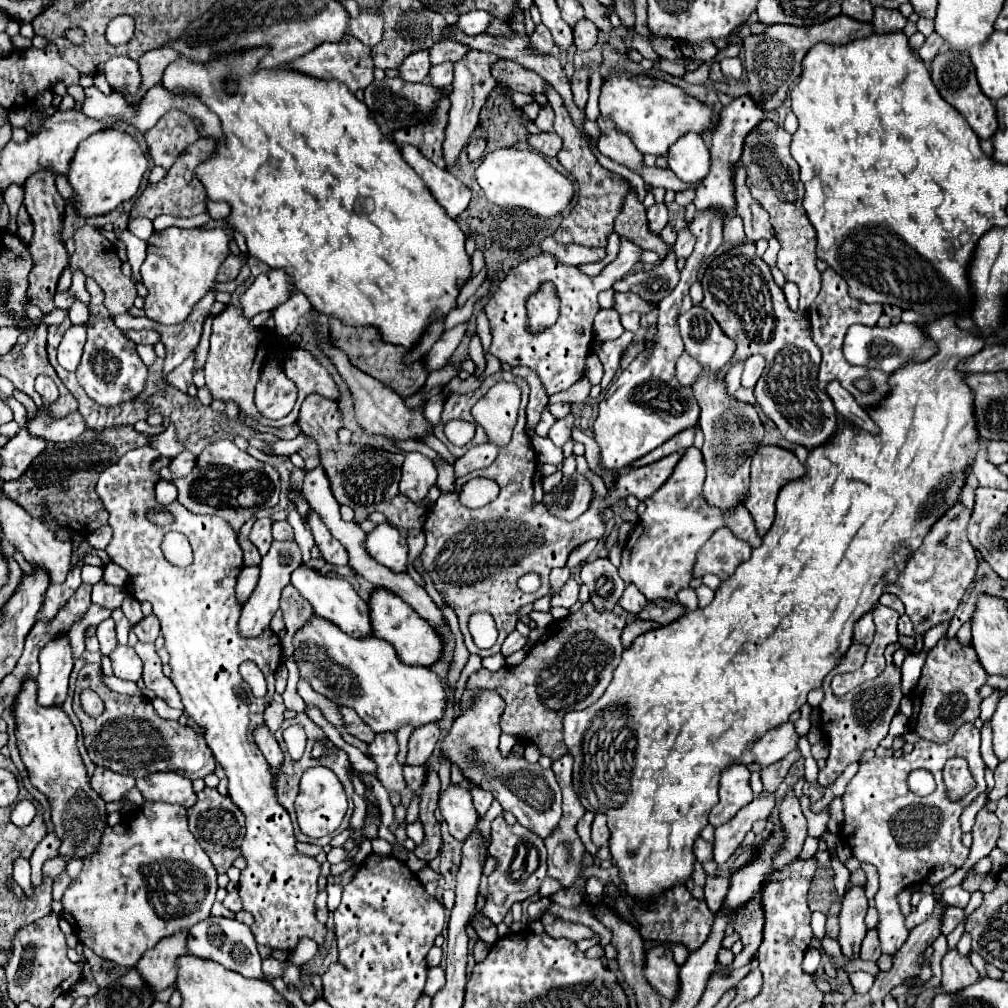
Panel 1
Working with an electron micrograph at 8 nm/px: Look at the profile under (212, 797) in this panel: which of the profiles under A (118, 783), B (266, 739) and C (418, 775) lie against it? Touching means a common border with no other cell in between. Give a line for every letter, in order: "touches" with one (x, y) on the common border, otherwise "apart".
A: apart
B: apart
C: apart

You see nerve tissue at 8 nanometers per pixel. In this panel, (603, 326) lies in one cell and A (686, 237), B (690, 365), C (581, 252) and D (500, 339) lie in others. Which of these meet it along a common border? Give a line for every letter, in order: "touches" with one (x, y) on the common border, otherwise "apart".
A: apart
B: apart
C: apart
D: touches (593, 325)

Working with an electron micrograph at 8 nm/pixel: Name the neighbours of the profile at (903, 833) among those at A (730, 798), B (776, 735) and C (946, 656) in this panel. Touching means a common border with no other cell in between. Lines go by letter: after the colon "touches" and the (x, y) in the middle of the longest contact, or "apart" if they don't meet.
A: apart
B: apart
C: touches (949, 739)

